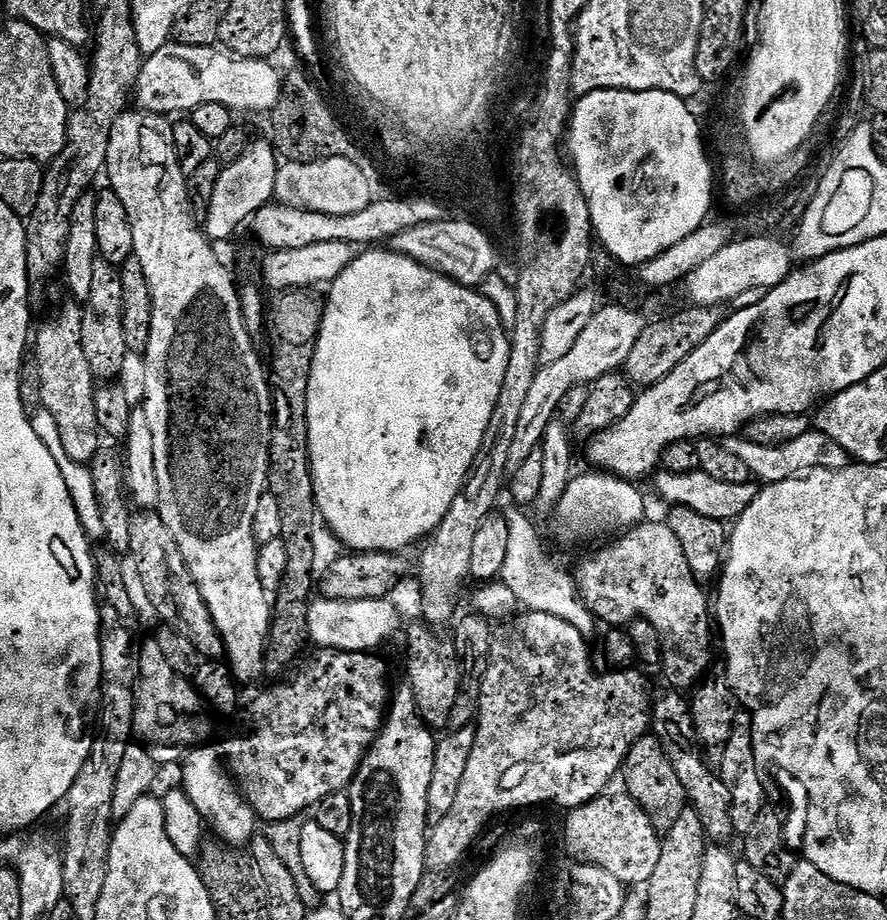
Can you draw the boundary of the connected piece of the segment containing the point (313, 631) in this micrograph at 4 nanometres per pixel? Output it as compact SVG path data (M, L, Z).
M316 598L308 606L308 636L324 650L333 652L367 652L376 650L400 628L400 612L391 599L326 600Z

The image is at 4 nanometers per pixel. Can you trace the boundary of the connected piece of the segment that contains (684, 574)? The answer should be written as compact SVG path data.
M641 522L638 525L636 525L636 527L629 528L628 531L624 532L623 535L621 535L619 538L613 539L611 542L605 543L603 546L600 546L600 547L605 546L605 548L600 548L597 550L597 552L590 553L589 556L586 557L585 560L582 561L581 564L577 566L576 572L574 571L576 591L580 593L580 601L583 604L585 604L586 607L588 607L588 611L591 612L592 615L596 617L597 621L604 623L604 620L605 620L606 622L605 625L608 625L608 626L619 625L620 616L628 616L627 618L636 618L641 616L643 617L643 619L650 621L653 624L653 626L656 627L656 629L658 630L658 634L660 635L660 637L662 638L662 642L664 643L663 649L662 649L662 669L664 668L665 678L668 679L670 683L672 683L669 685L671 685L671 687L676 690L685 690L684 688L688 688L687 690L692 690L692 689L695 689L697 685L699 685L701 681L703 681L705 677L709 675L708 667L710 667L712 664L712 636L714 640L714 616L713 616L713 613L710 611L710 596L707 596L707 594L704 593L703 586L705 585L701 583L699 579L697 579L695 573L692 572L689 563L686 562L686 556L683 553L682 545L678 540L678 538L675 537L674 531L671 530L670 525L668 525L667 522L660 522L660 524L648 524L648 523L649 522Z

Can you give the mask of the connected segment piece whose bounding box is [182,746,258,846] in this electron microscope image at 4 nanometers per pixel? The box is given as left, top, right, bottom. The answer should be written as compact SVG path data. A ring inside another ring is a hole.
M200 746L189 751L183 761L184 784L182 784L182 791L188 795L190 802L194 802L201 820L211 831L213 828L217 832L213 833L223 843L229 846L251 845L258 832L258 828L256 829L257 814L244 799L239 787L234 783L233 777L226 771L218 752L218 757L216 757L214 749L204 747Z

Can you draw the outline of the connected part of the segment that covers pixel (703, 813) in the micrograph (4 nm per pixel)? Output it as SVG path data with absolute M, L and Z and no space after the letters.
M668 690L665 696L660 696L657 700L655 697L650 708L650 732L659 740L662 750L666 750L670 766L678 770L678 778L682 778L682 786L688 791L691 807L696 809L698 818L702 818L702 826L709 841L724 846L729 843L728 839L733 839L734 836L730 822L730 794L720 781L719 775L709 767L705 757L698 751L692 709L689 701L680 696L683 695L679 691Z

